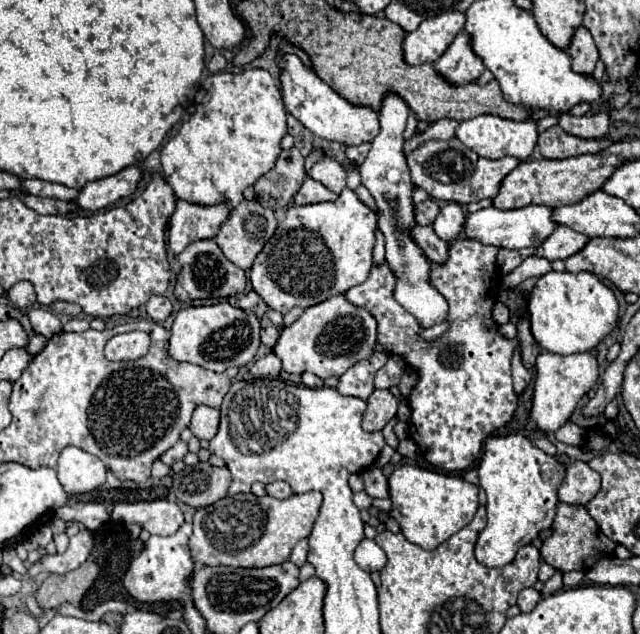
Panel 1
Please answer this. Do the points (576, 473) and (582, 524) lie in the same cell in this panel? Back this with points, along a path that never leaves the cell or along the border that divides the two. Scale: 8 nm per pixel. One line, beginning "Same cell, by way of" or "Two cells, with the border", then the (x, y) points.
Two cells, with the border (558, 501), (565, 502), (565, 504), (586, 506)

